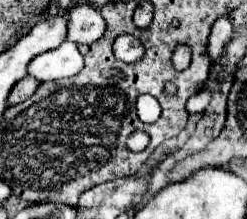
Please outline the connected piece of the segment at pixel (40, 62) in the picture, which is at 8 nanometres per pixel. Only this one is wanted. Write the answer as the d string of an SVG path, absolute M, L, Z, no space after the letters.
M63 41L57 49L45 51L29 63L29 75L35 75L35 79L39 79L41 83L73 77L81 69L83 69L83 55L71 41Z

